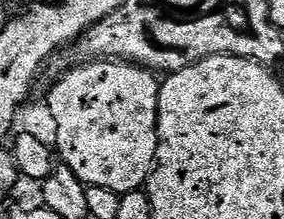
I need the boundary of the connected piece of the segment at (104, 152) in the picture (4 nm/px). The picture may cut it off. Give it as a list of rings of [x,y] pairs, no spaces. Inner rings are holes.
[[[92,60],[84,64],[71,67],[61,73],[62,77],[54,84],[50,92],[50,116],[54,119],[54,140],[57,155],[65,167],[80,178],[80,182],[87,186],[104,186],[104,190],[112,190],[119,194],[137,192],[149,181],[154,171],[154,161],[158,158],[158,89],[160,80],[149,68],[141,68],[138,64],[127,64],[124,60]]]

